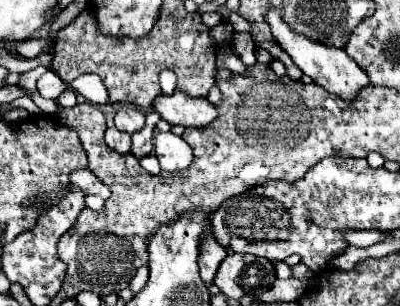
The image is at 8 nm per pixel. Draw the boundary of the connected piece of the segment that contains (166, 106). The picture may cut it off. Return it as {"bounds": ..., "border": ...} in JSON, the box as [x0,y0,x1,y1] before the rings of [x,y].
{"bounds":[153,90,217,126],"border":[[[175,90],[171,96],[161,94],[153,108],[161,114],[161,118],[169,124],[181,124],[181,126],[199,126],[213,122],[217,116],[217,108],[207,98],[193,98],[187,96],[181,90]]]}

